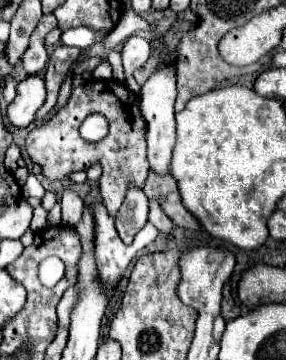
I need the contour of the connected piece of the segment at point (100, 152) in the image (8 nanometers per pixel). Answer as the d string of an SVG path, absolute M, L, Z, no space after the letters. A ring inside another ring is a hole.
M93 81L77 85L63 109L59 109L51 119L35 127L25 141L25 149L35 165L41 167L41 173L49 181L61 181L67 175L75 171L83 171L93 163L101 163L103 175L101 175L101 197L105 207L109 209L111 217L117 215L125 191L129 183L137 183L137 187L143 187L145 177L149 173L147 163L147 145L145 145L145 121L139 117L139 97L129 93L123 85L115 81ZM91 113L101 113L109 121L109 133L105 139L97 143L89 143L81 139L79 127L85 117Z

